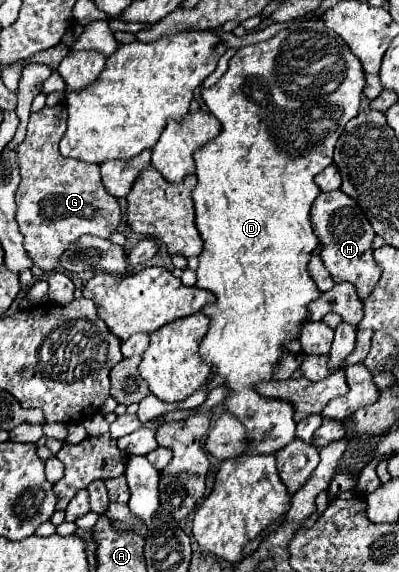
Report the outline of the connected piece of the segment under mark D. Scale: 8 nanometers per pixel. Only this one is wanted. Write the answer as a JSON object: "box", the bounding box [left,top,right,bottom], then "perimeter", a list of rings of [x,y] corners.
{"box":[192,19,364,455],"perimeter":[[[312,19],[312,33],[310,33],[310,25],[296,25],[296,27],[290,27],[276,33],[272,39],[268,41],[262,41],[262,43],[256,43],[256,45],[248,45],[248,47],[242,47],[236,51],[236,55],[230,59],[230,65],[228,65],[228,71],[220,77],[220,81],[208,89],[202,89],[202,99],[206,103],[206,107],[210,109],[210,113],[220,121],[222,125],[222,131],[218,137],[214,137],[212,141],[208,141],[208,145],[204,143],[200,149],[194,151],[194,161],[196,161],[196,179],[198,179],[198,185],[196,189],[192,191],[192,199],[194,199],[194,209],[196,209],[196,229],[204,241],[204,247],[202,247],[202,253],[198,255],[198,269],[196,269],[196,275],[198,275],[198,281],[196,281],[196,287],[200,289],[206,289],[210,293],[214,293],[216,301],[214,303],[208,303],[202,311],[212,319],[210,321],[210,327],[208,327],[208,333],[204,337],[204,341],[200,343],[200,355],[204,357],[204,361],[208,361],[218,375],[226,377],[226,383],[228,383],[228,389],[230,389],[230,395],[226,399],[226,409],[232,411],[232,415],[236,415],[240,419],[240,423],[246,427],[248,431],[248,453],[246,455],[252,455],[250,451],[254,453],[276,453],[278,449],[282,449],[284,445],[288,445],[294,437],[296,437],[296,423],[292,421],[292,407],[286,403],[286,401],[276,401],[276,399],[266,399],[266,397],[260,397],[254,389],[254,383],[256,381],[262,381],[262,379],[274,379],[274,371],[276,371],[276,365],[278,361],[288,355],[286,349],[282,347],[286,341],[294,341],[298,339],[298,333],[302,329],[302,325],[308,321],[308,303],[314,301],[316,297],[320,297],[320,291],[316,289],[316,283],[312,281],[312,277],[308,275],[308,261],[312,257],[312,249],[318,247],[318,241],[316,241],[316,235],[312,231],[312,225],[310,225],[310,207],[312,207],[312,201],[320,195],[320,189],[316,189],[314,185],[314,177],[324,171],[330,163],[332,163],[332,153],[334,153],[334,145],[340,137],[340,133],[344,131],[344,125],[358,115],[358,107],[360,107],[360,97],[362,97],[362,89],[364,89],[364,69],[358,61],[358,57],[350,51],[350,47],[340,39],[340,35],[336,33],[328,33],[326,35],[326,27],[320,19]]]}

